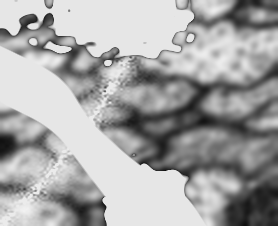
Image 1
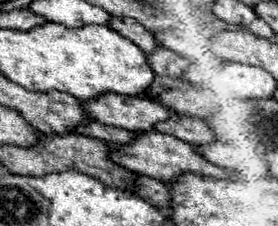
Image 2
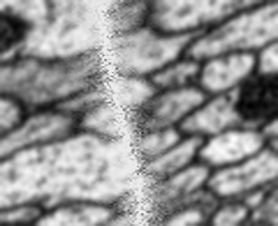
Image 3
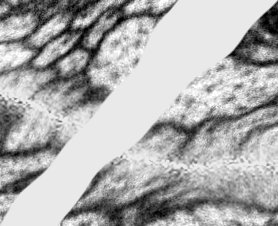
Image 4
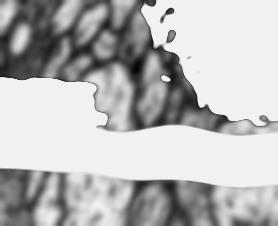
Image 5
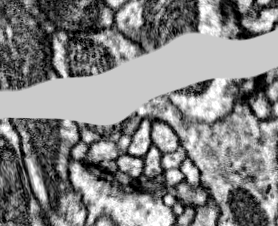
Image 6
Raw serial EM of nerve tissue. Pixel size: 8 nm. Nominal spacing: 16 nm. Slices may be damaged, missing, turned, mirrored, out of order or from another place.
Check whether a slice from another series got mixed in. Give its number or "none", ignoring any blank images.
6

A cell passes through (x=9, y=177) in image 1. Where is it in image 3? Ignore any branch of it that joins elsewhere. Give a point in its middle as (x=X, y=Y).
(x=216, y=74)

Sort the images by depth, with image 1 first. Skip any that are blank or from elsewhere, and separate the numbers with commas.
1, 4, 5, 2, 3

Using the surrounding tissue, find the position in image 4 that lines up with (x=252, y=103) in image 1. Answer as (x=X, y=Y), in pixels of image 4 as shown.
(x=234, y=136)

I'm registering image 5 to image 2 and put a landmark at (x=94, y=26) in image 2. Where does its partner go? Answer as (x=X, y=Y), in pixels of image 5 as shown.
(x=62, y=188)

